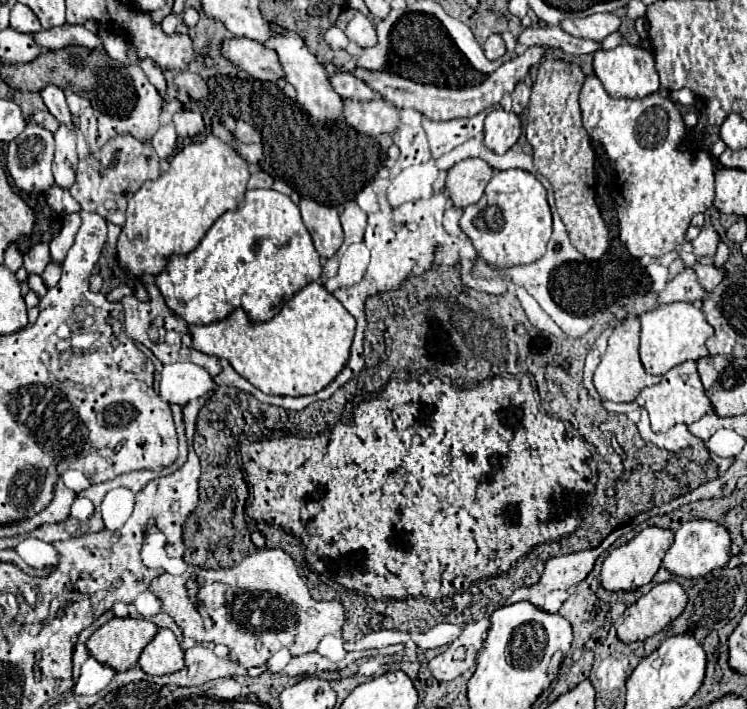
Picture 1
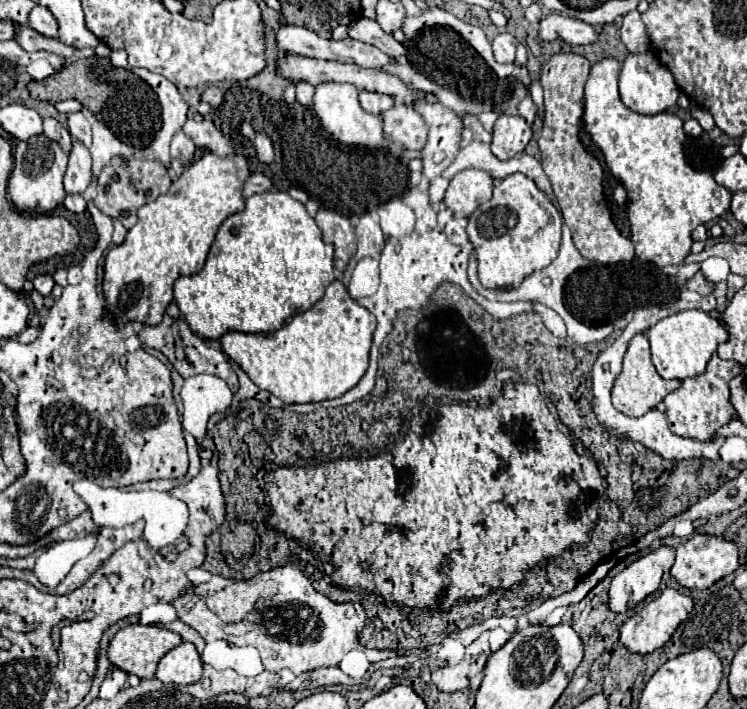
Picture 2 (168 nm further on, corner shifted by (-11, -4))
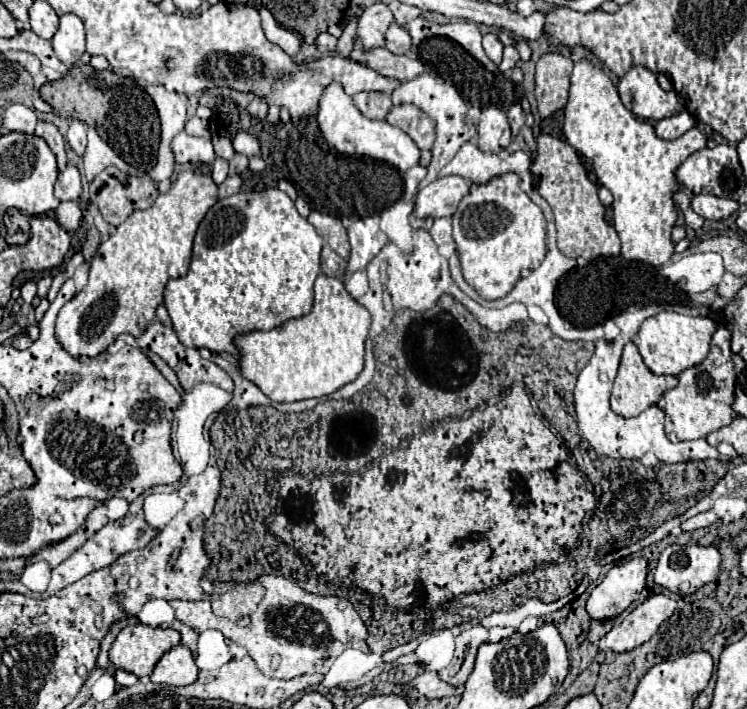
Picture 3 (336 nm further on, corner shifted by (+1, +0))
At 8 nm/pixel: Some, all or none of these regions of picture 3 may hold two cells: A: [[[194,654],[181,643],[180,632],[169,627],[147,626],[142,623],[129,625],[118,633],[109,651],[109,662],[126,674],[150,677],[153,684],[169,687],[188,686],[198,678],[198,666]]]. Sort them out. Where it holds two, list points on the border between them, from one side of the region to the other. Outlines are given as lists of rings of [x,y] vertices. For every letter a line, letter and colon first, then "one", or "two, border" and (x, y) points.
A: two, border (180, 642), (169, 649), (157, 661), (151, 674), (148, 676)

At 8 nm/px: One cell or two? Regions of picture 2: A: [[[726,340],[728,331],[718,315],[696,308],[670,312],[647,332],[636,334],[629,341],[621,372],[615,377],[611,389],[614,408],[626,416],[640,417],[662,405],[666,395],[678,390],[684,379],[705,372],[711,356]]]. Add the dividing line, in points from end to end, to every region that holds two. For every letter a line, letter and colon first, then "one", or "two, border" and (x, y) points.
A: two, border (646, 332), (650, 346), (650, 359), (655, 369), (665, 378), (675, 378), (681, 381)

